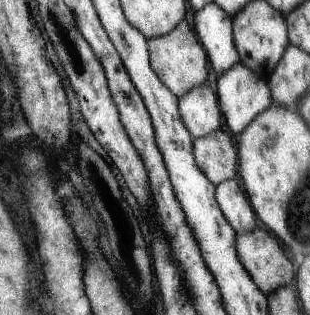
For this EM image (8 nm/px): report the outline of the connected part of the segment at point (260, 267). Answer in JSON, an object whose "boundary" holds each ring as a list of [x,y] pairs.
{"boundary":[[[256,226],[251,232],[240,233],[236,251],[247,272],[265,294],[294,283],[294,267],[290,259],[266,229]]]}

